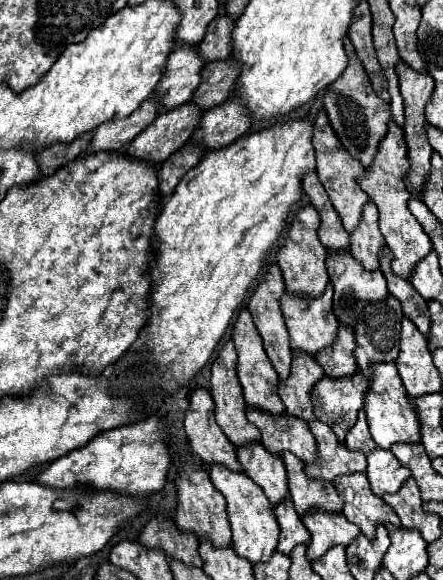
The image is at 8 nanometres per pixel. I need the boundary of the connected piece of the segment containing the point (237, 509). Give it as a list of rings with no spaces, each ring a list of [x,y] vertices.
[[[212,465],[210,479],[212,479],[214,487],[218,487],[220,493],[228,501],[228,519],[232,525],[234,551],[252,563],[266,561],[266,557],[270,557],[270,553],[274,553],[274,549],[278,545],[280,527],[278,527],[276,517],[274,517],[272,503],[266,501],[264,491],[246,473],[234,473],[234,471],[226,469],[224,465]]]

